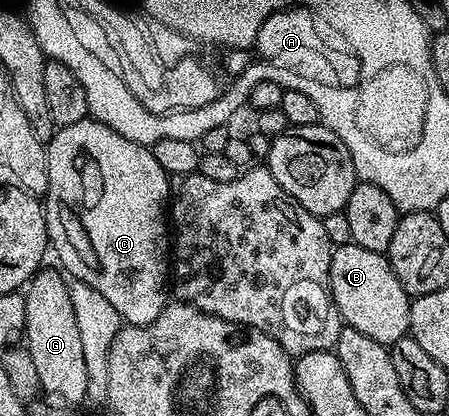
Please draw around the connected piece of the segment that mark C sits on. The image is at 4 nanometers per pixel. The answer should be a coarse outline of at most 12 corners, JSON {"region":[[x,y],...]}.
{"region":[[90,117],[46,144],[47,237],[128,326],[169,299],[172,180]]}

